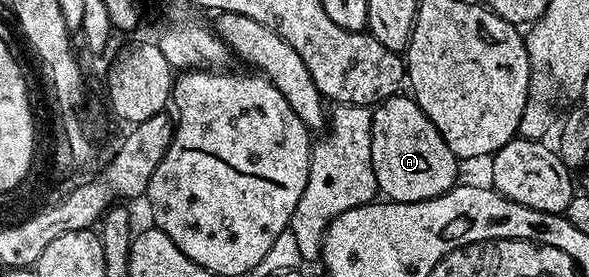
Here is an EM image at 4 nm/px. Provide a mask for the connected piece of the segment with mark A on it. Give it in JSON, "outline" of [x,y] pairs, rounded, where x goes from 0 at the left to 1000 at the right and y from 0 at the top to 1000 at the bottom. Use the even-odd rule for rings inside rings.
{"outline":[[[674,339],[660,361],[649,361],[637,379],[632,408],[632,581],[638,671],[652,693],[660,726],[676,736],[701,736],[747,708],[764,690],[776,661],[774,603],[778,567],[767,552],[764,527],[750,498],[750,484],[730,440],[730,426],[706,379],[705,357],[693,339]]]}

